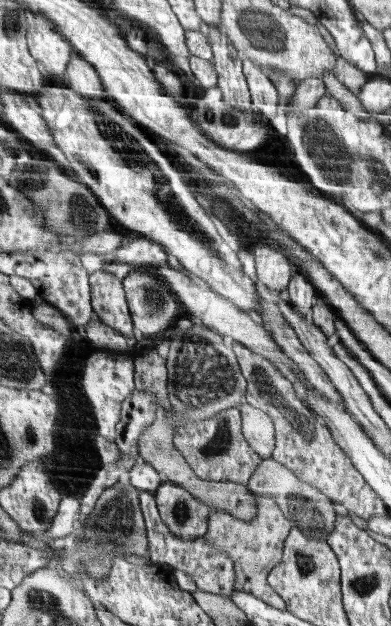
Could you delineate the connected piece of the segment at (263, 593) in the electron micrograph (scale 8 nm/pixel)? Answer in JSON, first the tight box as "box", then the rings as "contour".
{"box":[204,494,292,610],"contour":[[[254,494],[253,496],[257,511],[252,521],[244,521],[222,509],[216,510],[210,514],[209,530],[204,537],[214,547],[228,552],[232,558],[237,573],[237,591],[252,594],[270,604],[274,609],[285,610],[282,598],[269,584],[269,575],[281,560],[284,539],[292,527],[292,522],[284,518],[272,497]]]}

